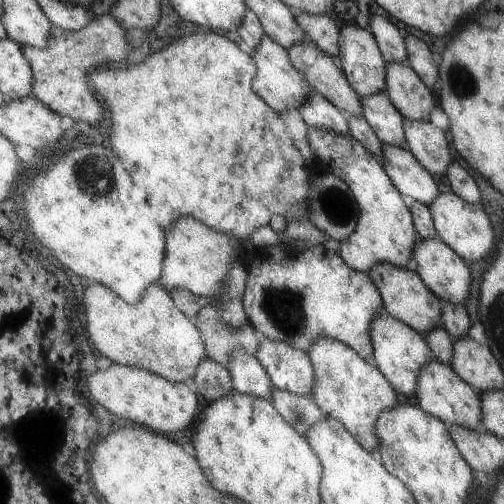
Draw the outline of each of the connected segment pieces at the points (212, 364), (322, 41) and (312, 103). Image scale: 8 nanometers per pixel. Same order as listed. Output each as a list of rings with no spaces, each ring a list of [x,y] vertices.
[[[210,357],[200,361],[193,379],[199,395],[209,403],[221,399],[234,389],[228,368]]]
[[[302,11],[296,20],[307,32],[307,38],[312,39],[329,57],[340,54],[341,34],[338,34],[338,26],[328,14]]]
[[[312,91],[307,101],[302,103],[298,110],[309,127],[331,130],[341,135],[349,134],[346,114],[319,92]]]

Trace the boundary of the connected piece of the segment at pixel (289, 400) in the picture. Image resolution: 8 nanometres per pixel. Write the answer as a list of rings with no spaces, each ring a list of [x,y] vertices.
[[[272,387],[271,403],[304,437],[306,431],[313,425],[313,422],[317,422],[324,415],[324,412],[315,403],[312,396],[291,393],[288,389]]]

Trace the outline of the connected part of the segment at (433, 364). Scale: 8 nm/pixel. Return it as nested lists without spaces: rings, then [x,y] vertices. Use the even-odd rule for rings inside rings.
[[[436,358],[428,361],[419,370],[418,384],[415,390],[420,408],[440,417],[450,424],[465,426],[470,430],[482,429],[483,411],[480,392],[469,385],[448,363],[443,363]]]

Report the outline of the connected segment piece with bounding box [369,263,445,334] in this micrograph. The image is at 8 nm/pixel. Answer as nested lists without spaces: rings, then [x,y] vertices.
[[[376,263],[370,268],[369,276],[383,297],[384,312],[404,321],[420,334],[424,334],[436,325],[442,326],[441,316],[445,304],[435,292],[432,292],[432,289],[427,287],[413,266],[400,268],[390,263]]]

